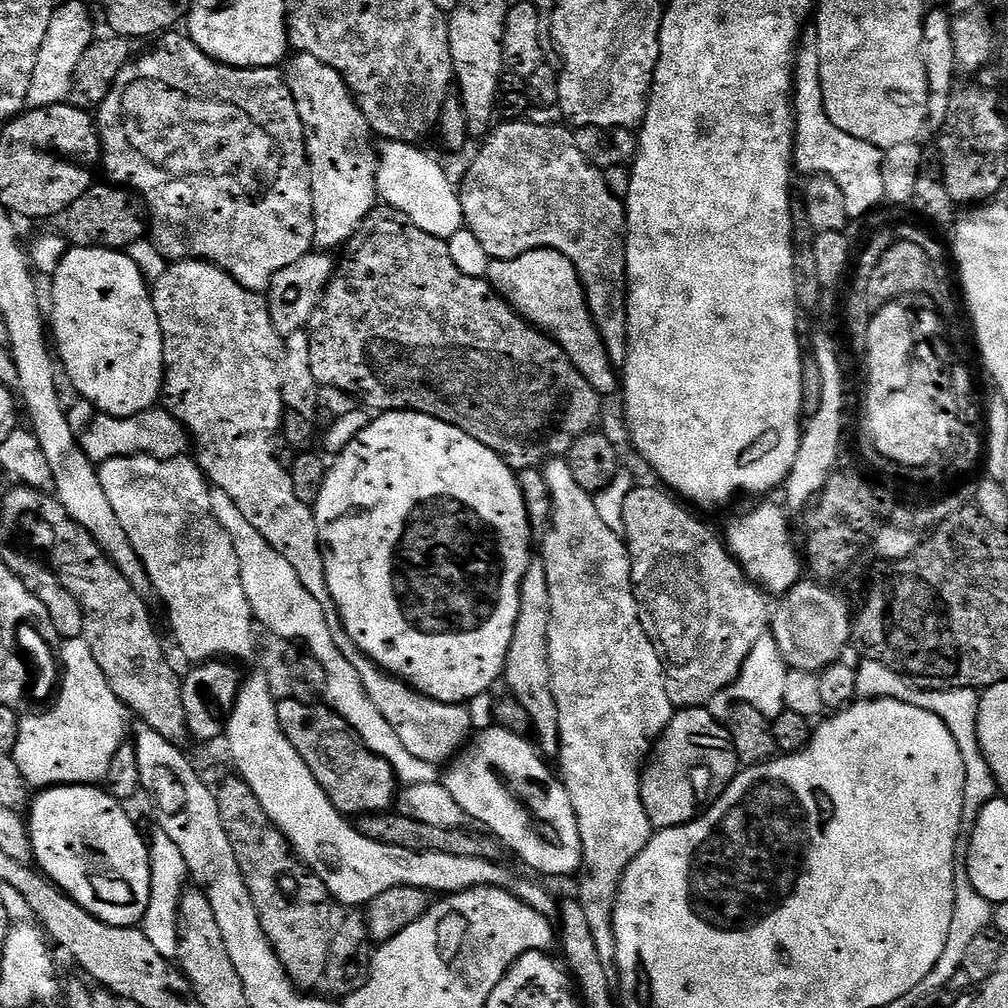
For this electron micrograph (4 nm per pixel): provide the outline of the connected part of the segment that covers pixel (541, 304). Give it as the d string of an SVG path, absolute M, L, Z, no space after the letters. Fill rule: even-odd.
M539 248L509 260L489 259L486 279L523 320L540 329L564 351L566 358L574 362L578 374L594 386L601 398L608 398L615 392L617 395L622 384L617 365L613 364L602 334L590 314L588 296L570 258L553 248Z

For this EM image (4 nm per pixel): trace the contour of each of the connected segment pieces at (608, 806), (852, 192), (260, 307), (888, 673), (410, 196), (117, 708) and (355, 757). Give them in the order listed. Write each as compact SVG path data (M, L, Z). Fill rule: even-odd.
M567 459L549 460L543 465L542 471L546 478L546 486L550 486L550 498L552 499L552 523L548 525L543 533L543 536L545 536L542 559L546 566L546 582L550 582L550 614L552 617L550 618L548 649L550 650L550 678L552 679L552 689L554 690L554 702L558 706L558 730L560 731L560 755L558 757L560 768L558 767L558 772L563 779L564 788L568 791L570 802L574 806L574 814L578 818L578 834L582 838L582 854L584 855L582 868L584 873L579 877L581 880L578 899L582 910L586 913L590 934L594 934L594 947L598 950L598 958L602 960L606 978L612 982L618 976L616 970L616 939L614 938L616 895L620 889L624 871L628 869L630 862L634 862L634 858L644 854L644 847L648 845L648 841L654 835L650 818L642 806L640 774L652 751L653 744L660 739L660 735L664 732L664 727L672 720L674 706L670 702L670 694L666 694L666 678L664 677L664 667L658 658L658 650L654 650L654 646L640 621L640 611L636 605L636 595L632 589L632 559L628 553L628 545L623 535L610 530L610 526L606 526L606 522L602 522L593 493L582 490L582 486L578 486Z
M807 27L801 35L793 64L793 115L796 117L796 140L793 144L793 165L804 176L823 175L834 178L846 197L846 212L849 219L856 220L866 215L884 200L881 164L883 149L854 138L839 130L830 122L825 112L825 100L821 88L821 60L815 27Z
M177 260L169 263L166 274L162 274L162 278L158 278L151 285L150 291L154 314L158 314L158 326L164 335L162 404L187 430L194 452L196 448L196 465L204 471L209 485L226 490L226 494L234 498L234 506L242 510L246 522L250 522L250 526L254 526L254 530L258 530L258 534L262 534L262 538L266 538L266 542L270 542L270 546L274 546L274 550L278 550L278 554L282 554L282 558L286 558L286 562L294 566L298 582L302 582L302 586L306 586L318 606L322 606L338 650L348 659L350 666L358 670L358 678L362 678L362 686L370 702L374 702L374 706L378 706L378 714L382 714L382 718L390 722L394 734L398 734L401 739L402 746L406 746L406 750L410 750L414 758L422 758L422 762L437 766L447 765L469 743L473 735L471 714L464 704L438 702L417 692L397 676L385 672L353 642L340 620L340 612L326 582L326 562L320 549L315 511L304 504L298 494L294 494L291 471L282 467L276 457L278 437L282 432L286 411L282 398L286 350L285 337L280 336L278 330L274 330L267 299L261 293L246 290L246 286L242 286L230 274L226 274L226 270L209 260Z
M861 659L856 669L856 694L860 700L897 700L910 706L918 706L922 710L934 713L954 734L954 742L958 742L958 750L962 754L962 762L966 770L966 786L964 787L964 824L976 823L978 814L992 800L997 799L998 789L994 782L994 774L990 774L990 766L986 766L986 758L982 754L982 746L978 742L976 729L976 705L978 692L974 688L925 688L903 676L900 672L890 670L890 666L882 666L877 660Z
M385 140L379 145L378 159L376 162L376 191L379 199L389 208L396 208L418 230L426 230L426 234L434 234L439 240L449 240L465 227L464 211L457 185L452 185L450 177L444 173L444 168L432 156L423 152L423 147L414 144L403 144L397 140Z
M65 639L60 645L58 663L64 681L59 705L41 716L24 716L18 742L10 753L24 781L36 790L57 788L60 784L99 785L110 770L114 754L126 743L125 706L110 690L102 666L94 662L88 641Z
M291 698L285 700L285 704L284 701L282 704L283 711L280 714L282 730L286 734L286 738L290 738L294 750L298 750L298 754L302 754L302 762L306 762L306 766L310 766L310 774L314 774L314 778L318 778L318 786L322 786L322 790L326 790L330 802L334 802L334 806L339 812L352 818L359 818L370 812L389 811L397 803L396 771L390 766L390 762L374 755L362 742L362 738L357 732L345 720L340 719L337 712L331 710L319 712L321 709L315 704L303 704Z

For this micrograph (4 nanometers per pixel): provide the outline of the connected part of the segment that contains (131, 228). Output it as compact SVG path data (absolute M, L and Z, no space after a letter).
M111 182L93 183L91 188L66 210L54 217L55 231L64 237L69 245L77 248L115 248L126 250L134 242L145 239L149 231L148 209L144 201L130 188L122 188Z

